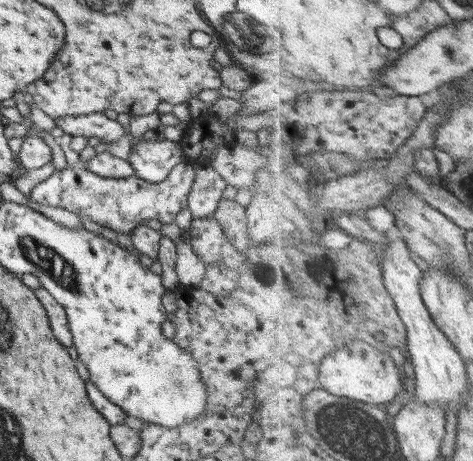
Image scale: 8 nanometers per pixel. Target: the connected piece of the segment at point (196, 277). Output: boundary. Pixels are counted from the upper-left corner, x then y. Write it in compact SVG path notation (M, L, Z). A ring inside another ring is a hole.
M186 207L177 213L174 221L181 230L179 239L175 242L176 253L178 254L175 263L175 273L177 273L178 280L183 287L197 286L202 282L203 276L206 275L207 264L191 248L190 230L192 220L191 212Z

